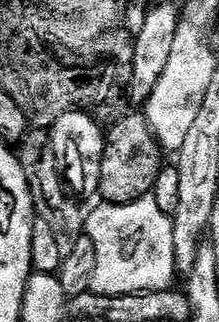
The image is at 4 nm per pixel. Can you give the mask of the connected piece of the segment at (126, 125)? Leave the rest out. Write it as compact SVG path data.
M143 115L128 116L120 121L109 133L105 135L106 143L101 154L98 168L94 173L94 182L98 184L98 192L105 203L109 204L127 204L134 199L147 195L156 182L158 169L162 161L156 156L158 151L157 143L148 125L148 121Z

